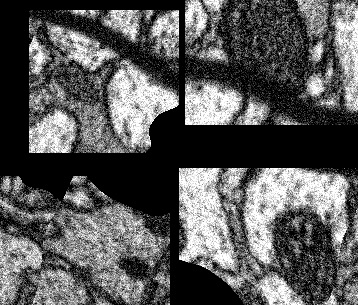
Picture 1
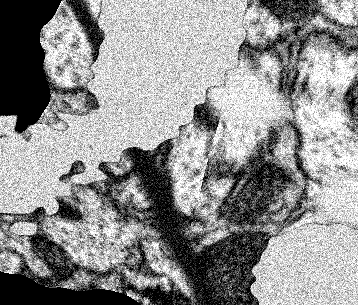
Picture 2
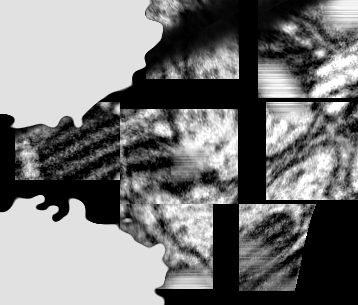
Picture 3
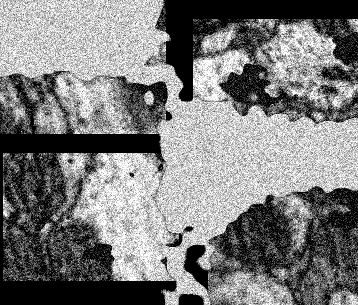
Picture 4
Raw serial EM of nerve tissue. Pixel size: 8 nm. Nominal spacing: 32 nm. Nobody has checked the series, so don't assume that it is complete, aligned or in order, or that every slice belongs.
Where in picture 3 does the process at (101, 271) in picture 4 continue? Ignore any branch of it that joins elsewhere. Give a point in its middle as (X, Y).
(251, 224)

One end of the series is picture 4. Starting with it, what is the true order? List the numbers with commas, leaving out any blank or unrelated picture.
4, 2, 3, 1

